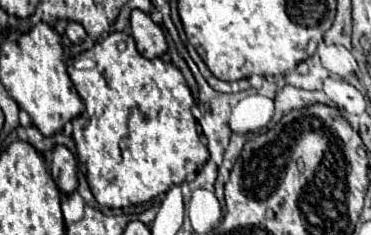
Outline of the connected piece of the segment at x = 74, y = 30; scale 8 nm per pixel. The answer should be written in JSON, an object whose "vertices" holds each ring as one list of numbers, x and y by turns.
{"vertices":[[70,22,70,24,68,24,68,28,66,28,66,36,70,38,70,42,72,42,72,44,76,44,76,46,78,46,78,44,82,44,82,42,84,42,86,32,84,32,84,30,82,30,82,26,78,26,76,22]]}

